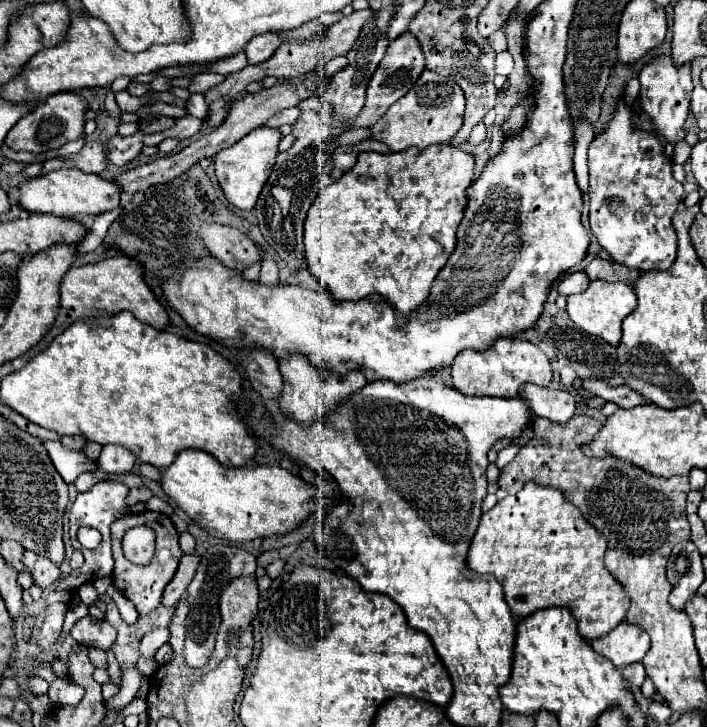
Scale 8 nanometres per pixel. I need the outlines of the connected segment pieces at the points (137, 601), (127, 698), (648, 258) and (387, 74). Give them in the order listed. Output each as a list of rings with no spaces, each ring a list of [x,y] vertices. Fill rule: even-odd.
[[[144,511],[144,513],[138,513],[138,515],[130,513],[124,519],[114,521],[114,525],[112,525],[112,551],[114,551],[114,561],[116,561],[116,567],[112,571],[114,587],[118,591],[122,591],[136,605],[140,615],[148,615],[150,611],[154,611],[158,607],[158,603],[162,599],[162,593],[164,593],[164,587],[174,577],[174,573],[178,569],[178,561],[182,557],[182,549],[178,545],[178,531],[176,531],[174,523],[170,521],[168,515],[154,513],[154,511]],[[136,525],[146,525],[146,527],[152,527],[156,531],[156,555],[154,555],[154,561],[146,567],[134,565],[122,555],[122,537],[130,527],[136,527]]]
[[[124,665],[124,679],[122,679],[120,691],[118,691],[118,695],[114,699],[106,701],[106,707],[108,709],[122,709],[122,707],[126,707],[134,699],[136,691],[140,689],[144,679],[146,679],[146,675],[142,675],[134,665]]]
[[[620,99],[614,119],[590,145],[590,229],[602,249],[612,261],[638,271],[666,271],[676,259],[676,233],[672,227],[672,215],[684,199],[682,183],[672,179],[672,165],[664,157],[664,147],[654,133],[638,131],[632,127],[632,109]]]
[[[404,33],[398,39],[394,39],[388,45],[384,59],[380,61],[376,73],[372,75],[372,79],[368,83],[366,105],[364,105],[362,113],[354,119],[352,127],[372,127],[388,111],[388,107],[394,101],[398,101],[402,95],[408,93],[408,89],[416,83],[416,79],[420,77],[422,71],[424,71],[424,57],[422,57],[422,49],[418,45],[418,39],[412,33]]]

